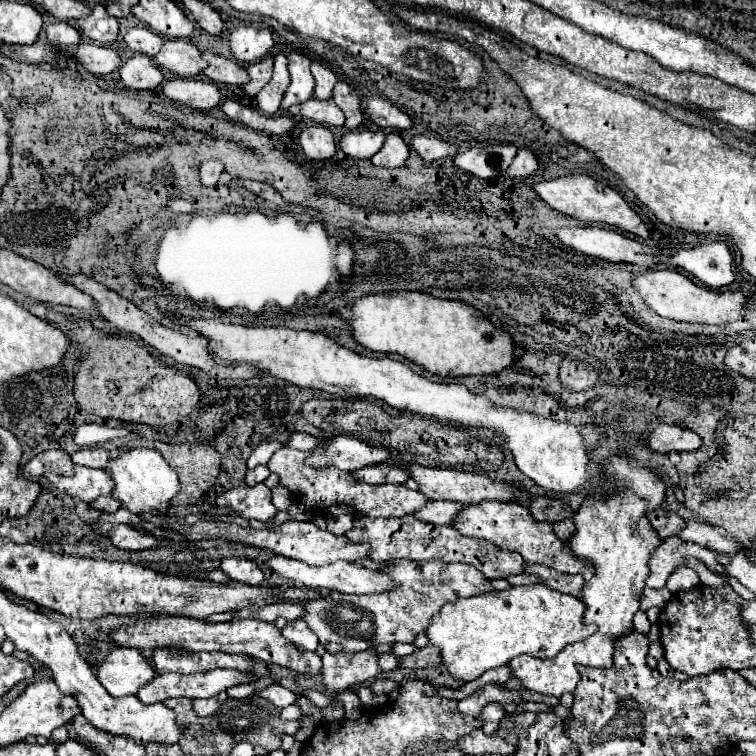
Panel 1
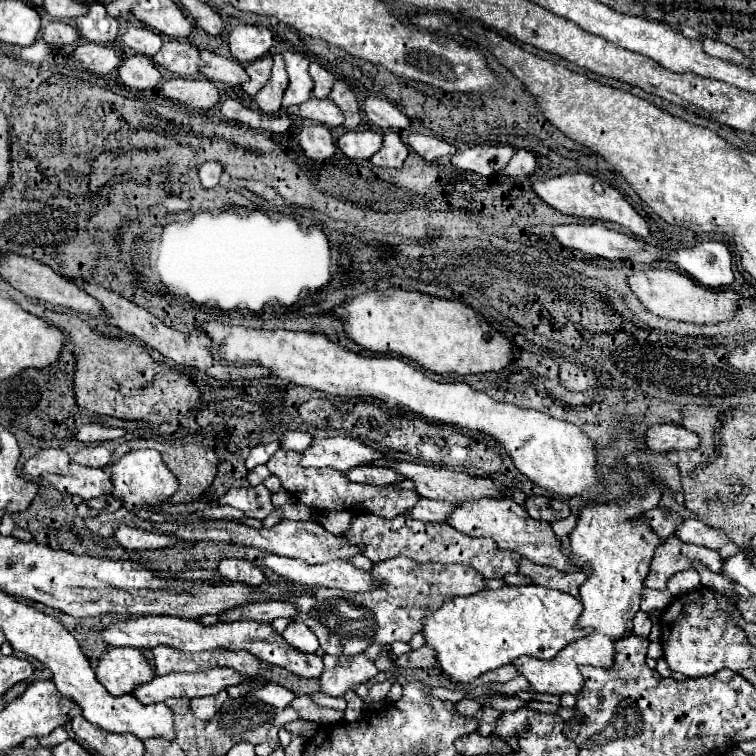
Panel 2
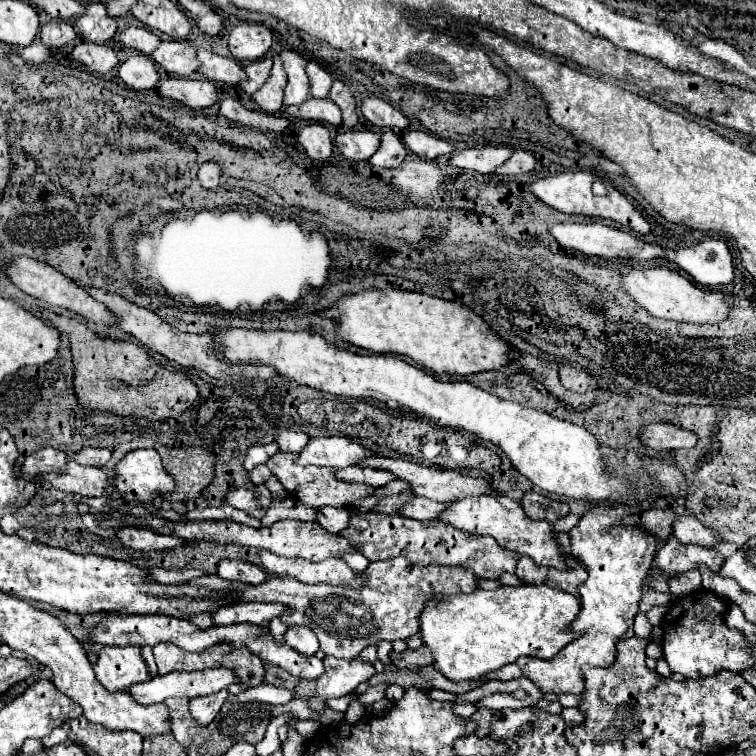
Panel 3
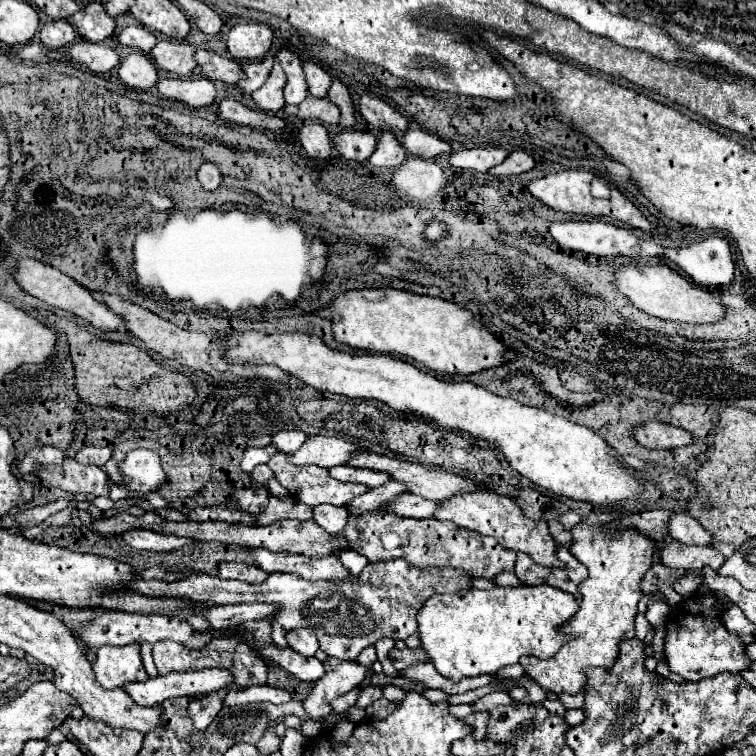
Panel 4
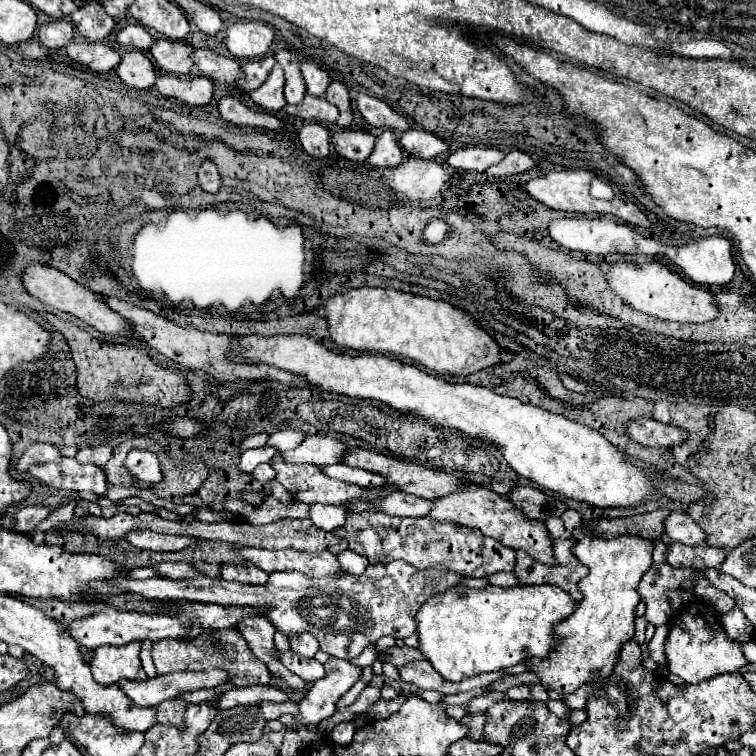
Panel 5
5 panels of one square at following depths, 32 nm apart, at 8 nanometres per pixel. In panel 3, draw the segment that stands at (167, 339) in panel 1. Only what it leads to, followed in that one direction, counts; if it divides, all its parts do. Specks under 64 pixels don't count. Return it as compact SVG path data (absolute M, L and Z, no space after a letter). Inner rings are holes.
M90 288L88 290L90 296L94 296L98 302L102 302L110 312L114 312L114 316L118 318L120 326L124 332L136 336L144 346L160 352L162 356L186 366L186 368L196 368L196 370L202 370L206 372L208 376L216 378L216 380L232 380L236 376L244 376L244 378L268 378L272 376L272 368L268 366L232 366L232 364L226 364L224 360L220 360L216 356L216 348L210 344L210 336L208 332L206 334L190 334L190 332L180 332L178 328L174 328L172 324L164 322L160 316L156 316L154 312L150 310L144 310L128 300L124 300L122 296L118 294L110 294L110 292L104 292L100 288Z

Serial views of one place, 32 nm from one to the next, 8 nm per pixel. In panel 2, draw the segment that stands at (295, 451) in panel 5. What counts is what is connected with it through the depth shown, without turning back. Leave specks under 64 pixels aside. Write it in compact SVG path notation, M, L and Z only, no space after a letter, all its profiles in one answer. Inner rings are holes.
M334 436L334 438L314 438L312 444L302 452L300 464L304 466L332 466L336 470L348 470L354 466L368 464L368 460L376 460L384 456L370 446L350 438L350 436Z

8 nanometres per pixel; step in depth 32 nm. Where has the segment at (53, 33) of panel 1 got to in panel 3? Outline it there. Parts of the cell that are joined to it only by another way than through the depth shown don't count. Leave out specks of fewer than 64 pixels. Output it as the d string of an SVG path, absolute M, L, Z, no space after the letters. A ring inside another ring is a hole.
M52 20L48 24L42 26L40 30L40 38L48 48L60 48L64 44L70 44L78 38L74 26L70 22L64 20Z

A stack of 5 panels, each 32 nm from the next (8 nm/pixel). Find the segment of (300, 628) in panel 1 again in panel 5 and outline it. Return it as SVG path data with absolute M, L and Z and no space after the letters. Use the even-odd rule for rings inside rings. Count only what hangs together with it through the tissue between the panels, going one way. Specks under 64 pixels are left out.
M304 632L300 636L290 636L288 640L290 640L292 650L298 656L302 656L302 658L314 658L314 654L318 650L318 642L316 642L316 638L310 632Z

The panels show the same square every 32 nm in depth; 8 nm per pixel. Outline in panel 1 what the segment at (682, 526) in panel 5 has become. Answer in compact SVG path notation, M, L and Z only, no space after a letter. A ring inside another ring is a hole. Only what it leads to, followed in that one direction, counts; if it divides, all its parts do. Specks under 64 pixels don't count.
M688 520L686 526L678 532L678 538L682 538L684 542L700 544L700 546L716 550L716 552L734 554L740 550L740 546L734 542L734 538L728 536L728 532L724 532L724 528L714 528L710 524L696 522L696 520Z

